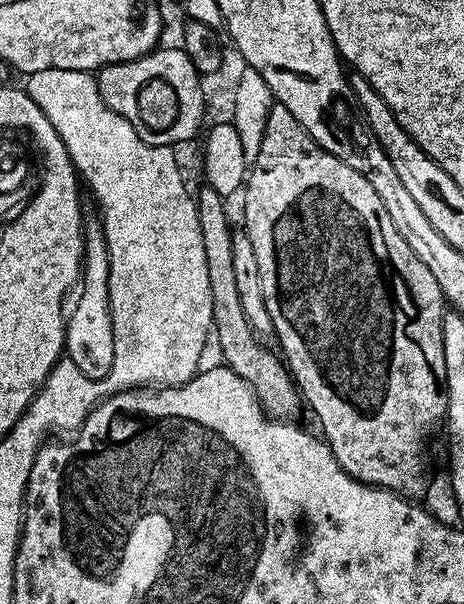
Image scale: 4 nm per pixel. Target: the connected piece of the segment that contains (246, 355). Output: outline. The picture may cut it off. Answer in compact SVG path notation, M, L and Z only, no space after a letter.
M210 186L195 192L197 213L199 214L199 230L203 234L203 254L207 254L207 278L211 286L211 306L213 307L213 326L219 336L219 345L225 355L224 363L232 368L243 382L253 387L253 393L262 408L275 420L296 421L303 409L303 397L297 390L288 367L276 351L268 352L263 345L257 344L259 337L247 322L247 314L243 314L243 306L239 302L239 290L235 290L235 269L231 250L233 249L233 233L229 228L229 216L225 213L226 197L220 196Z

